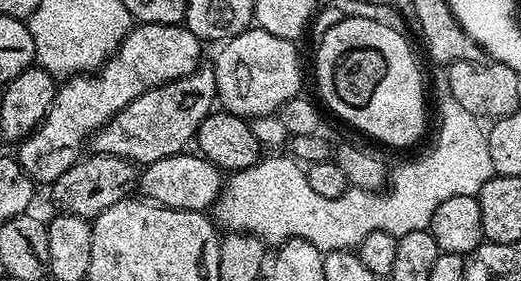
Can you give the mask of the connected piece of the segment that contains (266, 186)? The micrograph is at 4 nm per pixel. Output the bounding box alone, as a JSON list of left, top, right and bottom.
[214,97,494,251]

